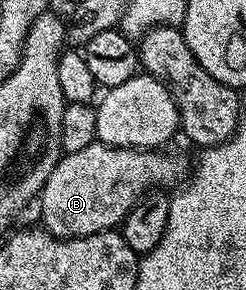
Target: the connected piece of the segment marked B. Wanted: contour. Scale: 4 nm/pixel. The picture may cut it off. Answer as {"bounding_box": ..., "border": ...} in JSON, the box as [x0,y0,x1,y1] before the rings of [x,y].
{"bounding_box":[37,143,184,239],"border":[[[96,143],[81,147],[81,151],[63,153],[37,198],[39,213],[43,216],[42,228],[66,239],[122,226],[140,197],[148,191],[167,187],[163,185],[174,186],[184,176],[178,159],[163,152],[167,151],[118,149]]]}

